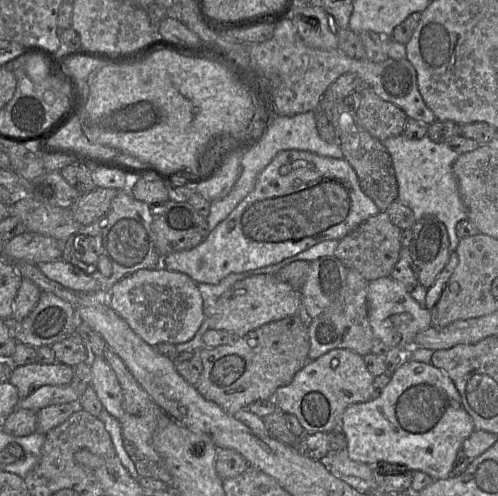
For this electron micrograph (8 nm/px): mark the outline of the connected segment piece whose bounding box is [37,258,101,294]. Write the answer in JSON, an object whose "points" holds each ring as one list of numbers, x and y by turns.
{"points":[[62,258,51,262,38,263,37,266,49,279,70,290,101,294,99,284,95,279]]}

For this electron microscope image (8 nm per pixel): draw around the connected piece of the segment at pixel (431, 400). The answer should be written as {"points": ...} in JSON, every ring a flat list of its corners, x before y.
{"points":[[404,361,391,374,391,379,379,396,367,402,348,406,339,430,347,439,350,459,374,466,376,463,397,464,411,471,422,471,433,480,451,476,453,464,464,440,475,430,471,416,463,407,461,396,451,378,430,363]]}

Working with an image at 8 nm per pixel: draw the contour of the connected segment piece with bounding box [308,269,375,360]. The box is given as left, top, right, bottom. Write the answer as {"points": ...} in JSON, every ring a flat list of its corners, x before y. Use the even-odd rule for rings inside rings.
{"points":[[347,269,344,297,327,308,322,314,308,321,310,348,309,360,314,360,333,349,352,350,362,357,371,353,374,335,369,323,367,288,369,282,354,269]]}

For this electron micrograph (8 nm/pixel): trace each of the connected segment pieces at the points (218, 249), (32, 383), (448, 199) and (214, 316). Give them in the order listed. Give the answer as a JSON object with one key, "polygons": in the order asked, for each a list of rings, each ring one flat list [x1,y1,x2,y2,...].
{"polygons":[[[301,150,278,152,256,179,254,187,236,208,193,249,161,259,161,267,188,275,197,284,218,284,233,273,277,264,327,240,341,240,380,209,363,192,352,166,344,159]],[[61,362,32,363,14,367,9,382,17,388,19,398,23,399,41,386,69,385,73,375,74,367]],[[401,134,382,143,391,156,395,170,399,188,397,200,412,210,416,221,434,215,443,222,449,235,450,251,454,252,460,240,456,226,468,217,453,173,453,164,459,153,451,150,446,143,433,142,426,135,420,139,410,139]],[[260,274,236,282,206,310,210,329,224,330,242,337,270,322,301,314,302,303,299,290,281,282,273,274]]]}

